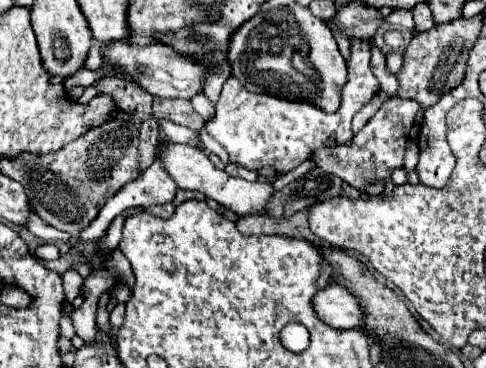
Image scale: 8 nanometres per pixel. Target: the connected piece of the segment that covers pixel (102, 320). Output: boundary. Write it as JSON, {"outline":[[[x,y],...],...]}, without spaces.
{"outline":[[[107,293],[99,299],[99,313],[97,313],[97,327],[99,327],[99,331],[103,331],[103,333],[107,333],[111,339],[115,337],[113,335],[113,331],[111,331],[111,327],[109,327],[109,311],[105,309],[105,305],[107,305],[107,301],[109,301],[109,297],[107,297]]]}

